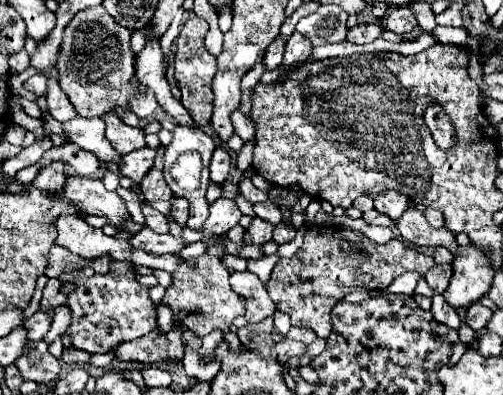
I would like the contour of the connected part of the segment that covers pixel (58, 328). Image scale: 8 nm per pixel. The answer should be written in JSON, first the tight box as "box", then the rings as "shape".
{"box":[45,305,71,343],"shape":[[[59,305],[55,309],[55,313],[61,313],[61,319],[53,319],[53,325],[49,329],[49,333],[45,335],[45,341],[53,343],[55,339],[59,339],[63,333],[67,333],[67,329],[71,327],[71,309],[67,305]]]}

